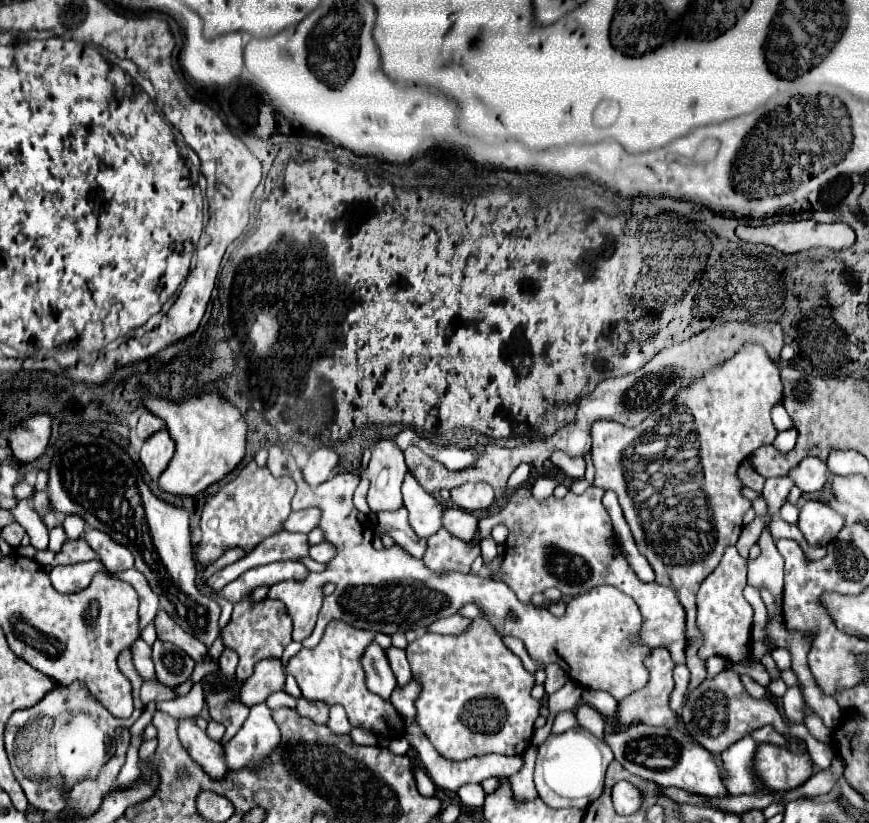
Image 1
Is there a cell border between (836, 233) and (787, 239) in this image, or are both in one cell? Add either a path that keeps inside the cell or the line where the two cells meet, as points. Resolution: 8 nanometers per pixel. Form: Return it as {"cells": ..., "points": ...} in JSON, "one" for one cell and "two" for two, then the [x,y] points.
{"cells":"one","points":[[811,236]]}

